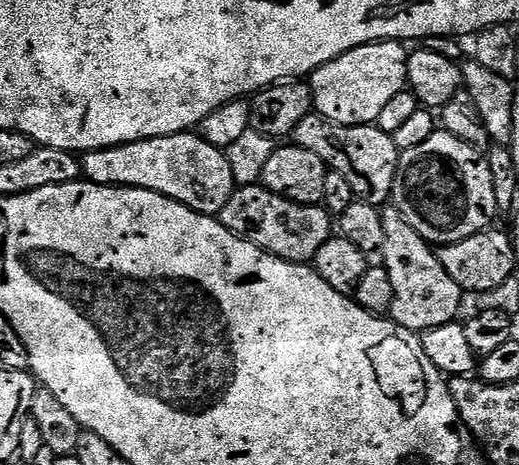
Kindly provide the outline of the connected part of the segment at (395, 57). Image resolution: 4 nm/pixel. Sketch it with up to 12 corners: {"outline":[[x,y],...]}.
{"outline":[[376,40],[309,77],[314,111],[375,124],[409,52]]}

